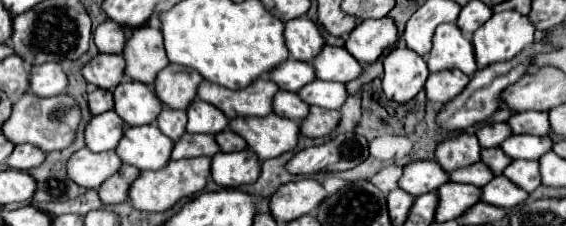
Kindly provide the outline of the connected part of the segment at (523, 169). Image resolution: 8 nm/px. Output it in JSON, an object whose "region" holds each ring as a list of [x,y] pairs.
{"region":[[[513,160],[503,170],[503,176],[507,176],[515,186],[523,188],[525,192],[533,192],[541,184],[539,164],[531,160]]]}

